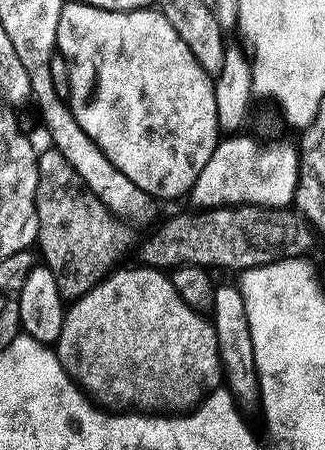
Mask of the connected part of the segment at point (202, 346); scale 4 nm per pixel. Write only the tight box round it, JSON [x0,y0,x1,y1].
[56,268,223,415]

